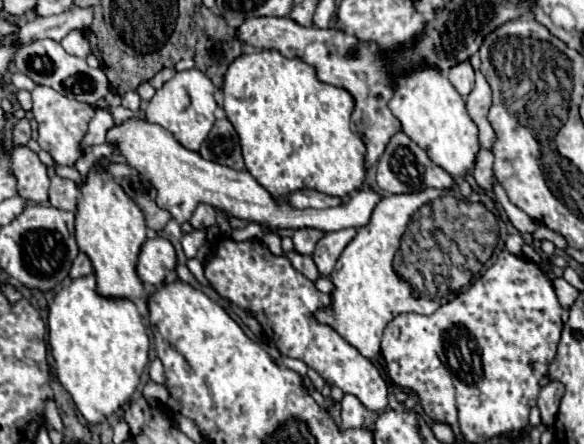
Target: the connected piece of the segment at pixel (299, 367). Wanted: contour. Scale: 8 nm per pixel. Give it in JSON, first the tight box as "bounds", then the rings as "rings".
{"bounds":[282,357,308,381],"rings":[[[282,357],[282,365],[288,367],[288,369],[292,369],[294,373],[298,373],[298,375],[302,377],[302,381],[304,381],[306,371],[308,371],[308,367],[306,367],[304,361],[300,361],[300,359],[290,359],[290,357]]]}

